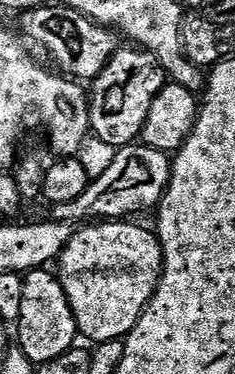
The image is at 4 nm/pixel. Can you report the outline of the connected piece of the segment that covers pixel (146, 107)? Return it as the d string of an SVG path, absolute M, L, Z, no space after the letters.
M133 49L137 50L117 50L104 72L95 80L95 106L101 111L92 115L91 126L98 139L116 148L136 143L144 135L152 105L167 85L167 70L160 57L152 50Z

